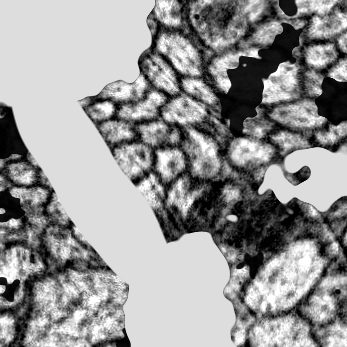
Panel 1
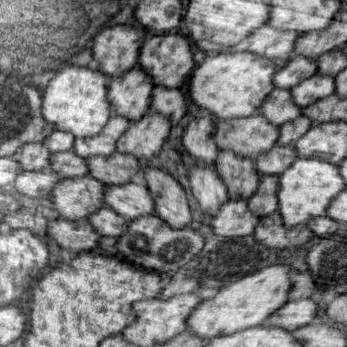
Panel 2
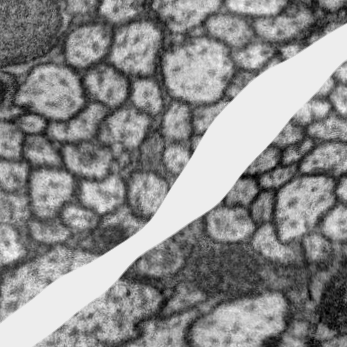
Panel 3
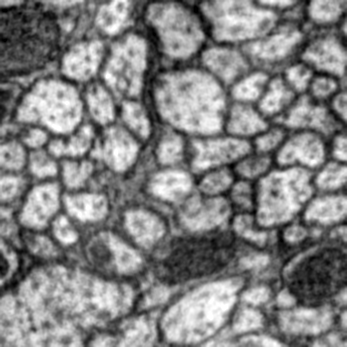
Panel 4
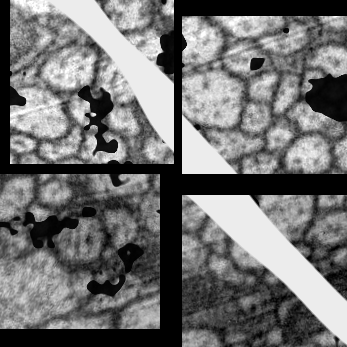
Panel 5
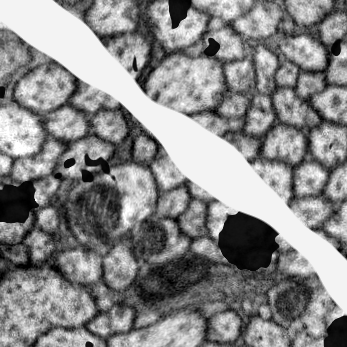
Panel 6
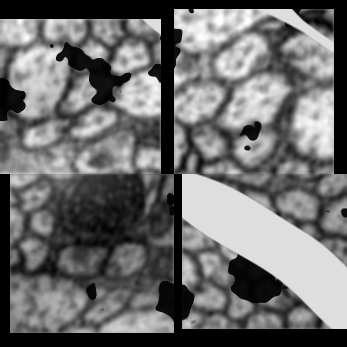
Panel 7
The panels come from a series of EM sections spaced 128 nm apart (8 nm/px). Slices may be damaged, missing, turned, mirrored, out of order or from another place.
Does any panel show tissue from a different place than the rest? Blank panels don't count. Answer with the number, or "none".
none

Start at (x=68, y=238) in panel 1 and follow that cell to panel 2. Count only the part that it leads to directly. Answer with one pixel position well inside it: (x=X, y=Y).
(x=78, y=236)

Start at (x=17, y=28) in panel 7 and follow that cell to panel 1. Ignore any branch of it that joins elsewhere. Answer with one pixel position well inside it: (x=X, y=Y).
(x=326, y=137)

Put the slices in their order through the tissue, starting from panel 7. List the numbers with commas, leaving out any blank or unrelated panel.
7, 6, 5, 4, 3, 2, 1

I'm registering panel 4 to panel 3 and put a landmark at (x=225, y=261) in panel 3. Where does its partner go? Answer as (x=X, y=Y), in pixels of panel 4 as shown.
(x=214, y=242)

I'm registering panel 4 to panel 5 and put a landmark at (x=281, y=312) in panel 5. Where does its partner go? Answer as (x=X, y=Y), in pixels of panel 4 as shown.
(x=283, y=273)

